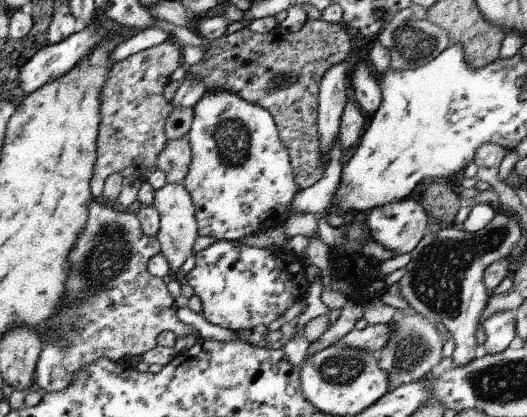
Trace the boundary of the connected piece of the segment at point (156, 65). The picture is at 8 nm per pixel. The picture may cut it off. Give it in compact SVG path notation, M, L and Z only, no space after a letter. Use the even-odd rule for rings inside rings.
M169 39L112 65L100 93L97 161L90 181L93 200L102 195L104 181L111 174L135 175L144 182L158 169L156 159L168 140L165 126L172 110L171 102L163 96L163 89L173 71L181 66L181 51L177 42Z

